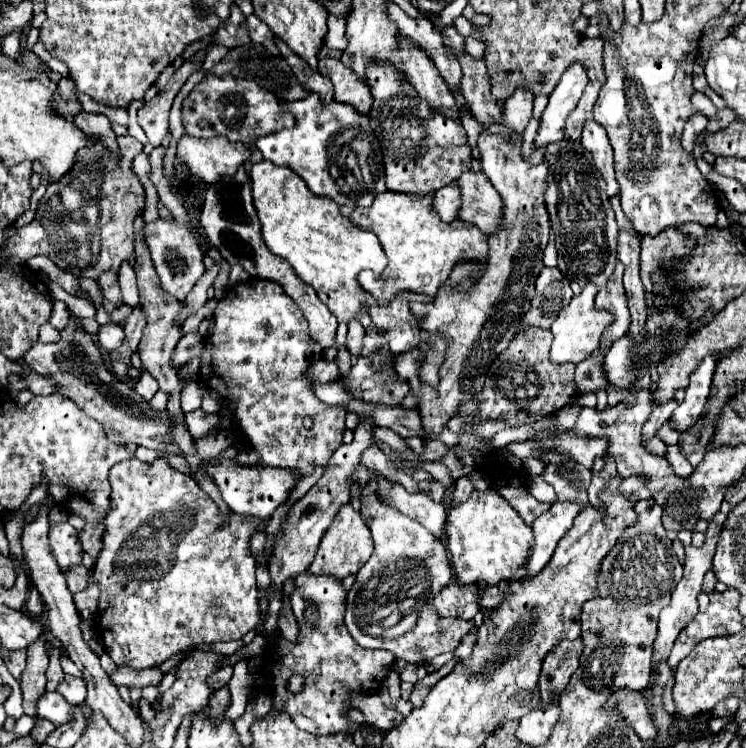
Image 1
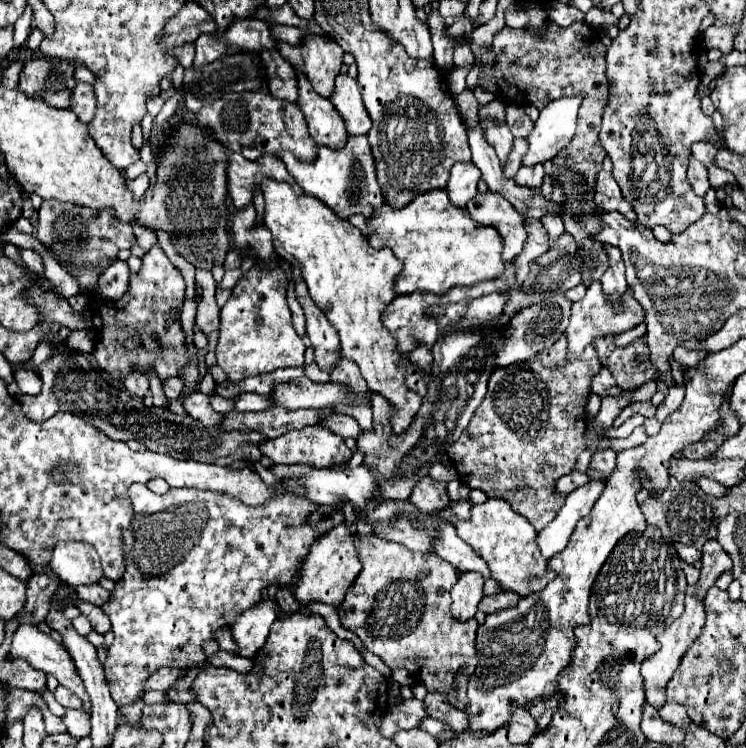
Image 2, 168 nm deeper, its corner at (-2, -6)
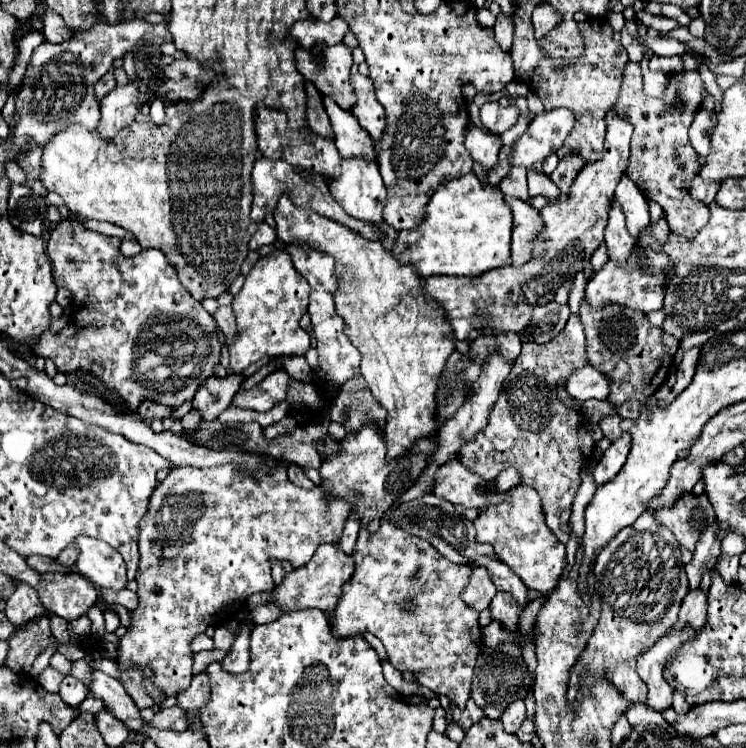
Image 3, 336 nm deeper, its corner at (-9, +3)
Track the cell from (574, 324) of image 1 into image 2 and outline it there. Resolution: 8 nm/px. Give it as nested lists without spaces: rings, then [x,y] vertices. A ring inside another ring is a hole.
[[[594,280],[590,286],[588,286],[588,292],[586,296],[580,300],[580,302],[574,302],[572,304],[572,316],[570,316],[570,324],[566,328],[566,338],[568,338],[568,354],[572,358],[580,356],[584,352],[584,348],[588,344],[592,344],[594,340],[598,338],[604,338],[604,336],[614,336],[614,334],[620,334],[620,332],[626,332],[630,328],[634,328],[640,318],[644,316],[644,310],[642,306],[632,298],[632,292],[628,290],[624,294],[624,298],[616,304],[616,306],[610,306],[608,302],[604,302],[604,294],[602,294],[602,286],[598,280]]]

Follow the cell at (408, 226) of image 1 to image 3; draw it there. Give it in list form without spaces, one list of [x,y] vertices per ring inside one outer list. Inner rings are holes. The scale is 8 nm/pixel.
[[[467,173],[437,189],[427,205],[423,223],[399,233],[393,257],[403,265],[415,265],[425,279],[431,275],[479,277],[491,269],[511,265],[511,229],[513,215],[499,187],[483,183],[475,173]]]

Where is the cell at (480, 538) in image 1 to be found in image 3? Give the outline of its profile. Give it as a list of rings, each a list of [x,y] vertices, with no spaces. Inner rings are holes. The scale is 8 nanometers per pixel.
[[[519,485],[511,489],[511,497],[513,503],[499,503],[479,513],[479,517],[473,521],[477,539],[493,545],[497,557],[509,569],[513,569],[529,589],[549,595],[567,565],[565,545],[547,529],[541,499],[533,487]]]

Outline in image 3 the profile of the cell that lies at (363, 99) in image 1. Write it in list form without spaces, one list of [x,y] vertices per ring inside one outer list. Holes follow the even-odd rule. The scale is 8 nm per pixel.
[[[353,73],[351,75],[351,85],[355,89],[357,95],[357,105],[353,109],[353,115],[357,117],[359,125],[369,131],[369,135],[375,141],[381,141],[387,129],[387,121],[385,121],[385,109],[383,105],[375,99],[373,93],[373,81],[365,75]]]

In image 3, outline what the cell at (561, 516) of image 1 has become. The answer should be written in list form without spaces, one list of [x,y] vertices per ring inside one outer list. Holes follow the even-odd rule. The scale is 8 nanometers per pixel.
[[[623,433],[617,441],[611,443],[611,447],[605,451],[605,455],[601,457],[601,461],[597,463],[597,467],[593,471],[597,485],[603,485],[607,479],[613,479],[621,471],[629,449],[631,449],[631,435],[629,433]]]

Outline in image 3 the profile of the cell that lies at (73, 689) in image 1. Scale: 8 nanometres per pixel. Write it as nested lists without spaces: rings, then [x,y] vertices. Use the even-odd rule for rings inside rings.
[[[67,675],[67,677],[63,679],[63,685],[61,685],[59,695],[61,695],[61,699],[63,699],[67,705],[79,707],[79,705],[83,703],[83,699],[87,697],[87,687],[85,687],[79,679]]]

